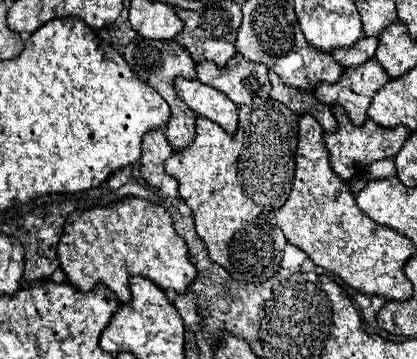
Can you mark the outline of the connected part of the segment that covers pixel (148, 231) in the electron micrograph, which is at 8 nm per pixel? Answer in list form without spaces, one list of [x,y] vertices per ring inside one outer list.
[[[126,196],[110,206],[72,212],[66,218],[58,244],[58,260],[72,286],[88,292],[98,282],[104,282],[120,302],[130,300],[130,276],[150,278],[162,290],[174,292],[184,292],[192,284],[192,276],[196,276],[186,244],[174,230],[170,212],[160,204],[134,196]]]

